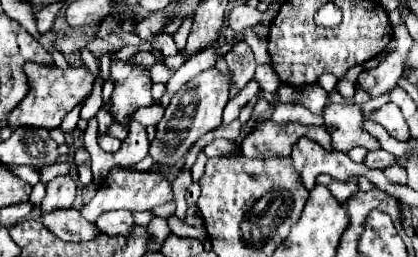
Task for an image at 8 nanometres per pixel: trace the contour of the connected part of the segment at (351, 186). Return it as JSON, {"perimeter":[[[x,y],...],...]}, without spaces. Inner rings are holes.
{"perimeter":[[[321,175],[321,177],[317,179],[317,183],[325,185],[341,203],[345,203],[349,197],[353,197],[353,195],[359,191],[359,187],[357,187],[357,177],[349,177],[347,181],[337,181],[337,179],[331,179],[329,175]]]}

